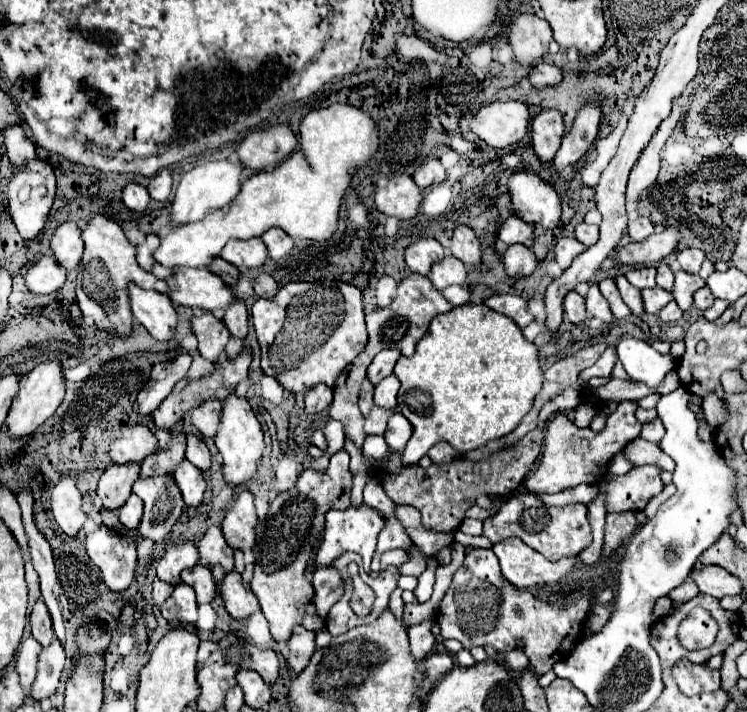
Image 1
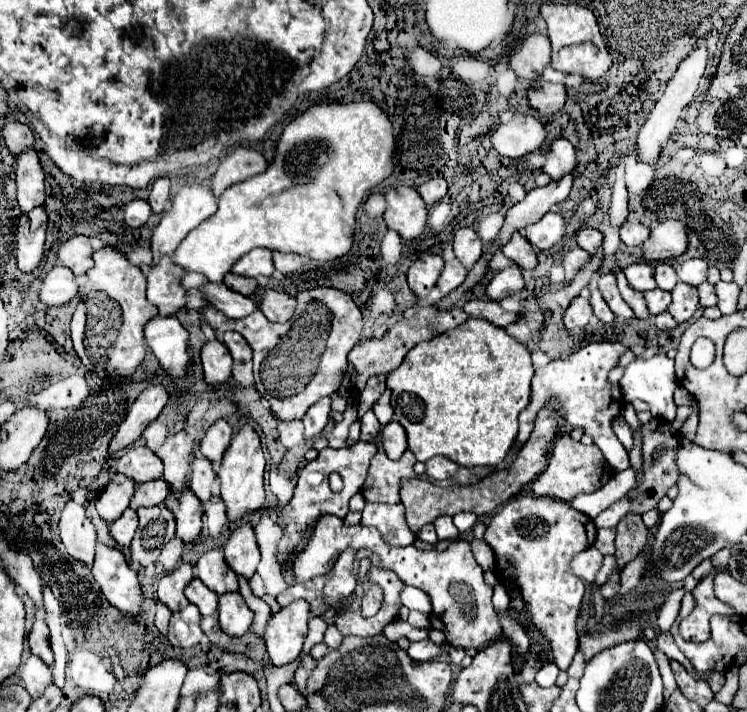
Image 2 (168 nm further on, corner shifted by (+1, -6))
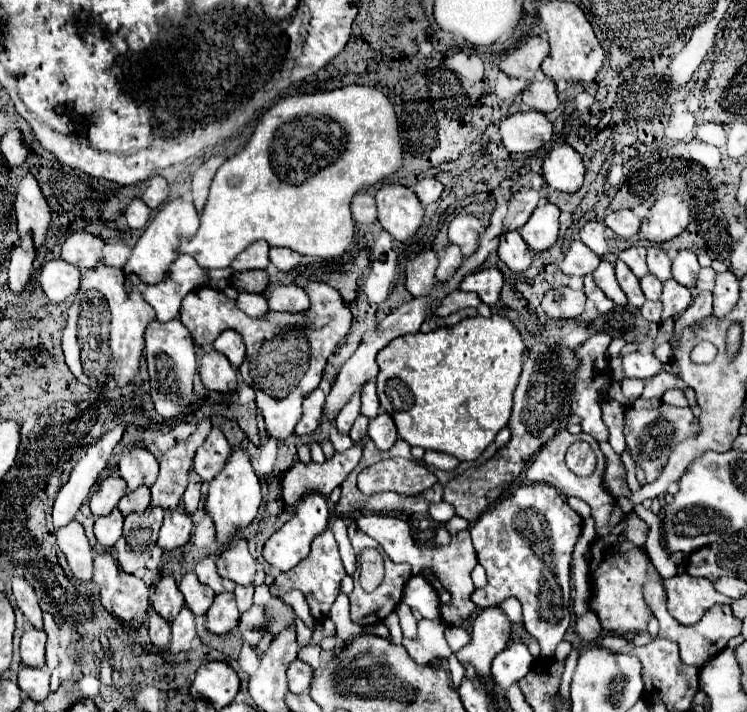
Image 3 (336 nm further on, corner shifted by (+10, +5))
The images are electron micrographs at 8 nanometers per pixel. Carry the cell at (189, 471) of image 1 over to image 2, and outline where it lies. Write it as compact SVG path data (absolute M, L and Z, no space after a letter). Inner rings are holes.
M187 487L179 497L169 495L165 505L175 515L175 523L177 523L175 537L179 537L183 543L197 541L199 533L201 533L201 515L203 515L203 511L201 511L201 503L193 495L193 491Z

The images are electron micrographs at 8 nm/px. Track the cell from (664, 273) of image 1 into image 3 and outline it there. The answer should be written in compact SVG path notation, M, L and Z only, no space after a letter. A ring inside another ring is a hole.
M656 246L648 248L648 270L662 282L670 278L670 260L662 248Z

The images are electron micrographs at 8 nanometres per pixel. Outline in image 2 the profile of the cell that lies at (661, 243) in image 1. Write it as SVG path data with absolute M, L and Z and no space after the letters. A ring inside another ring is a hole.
M661 221L643 243L643 259L649 263L679 257L687 249L687 229L681 221Z

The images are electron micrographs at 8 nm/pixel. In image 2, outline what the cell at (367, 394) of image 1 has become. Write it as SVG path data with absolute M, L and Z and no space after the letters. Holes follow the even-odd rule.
M367 411L361 419L361 441L373 441L381 431L381 423L377 421L373 411Z

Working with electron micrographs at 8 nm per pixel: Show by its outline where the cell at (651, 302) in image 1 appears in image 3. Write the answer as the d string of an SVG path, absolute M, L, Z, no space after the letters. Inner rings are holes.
M648 274L648 276L640 278L640 286L642 286L642 292L644 292L646 300L658 300L658 298L660 298L662 282L660 282L656 276Z

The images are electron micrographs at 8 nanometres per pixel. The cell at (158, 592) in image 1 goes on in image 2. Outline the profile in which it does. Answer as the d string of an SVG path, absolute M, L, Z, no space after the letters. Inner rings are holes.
M159 605L159 607L157 607L157 613L155 613L155 627L159 629L161 635L167 635L169 619L171 619L171 611L167 611L165 605Z

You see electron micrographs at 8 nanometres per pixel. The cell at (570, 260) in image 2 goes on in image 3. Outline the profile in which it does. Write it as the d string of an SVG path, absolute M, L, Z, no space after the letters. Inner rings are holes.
M572 240L568 246L564 260L560 262L560 270L564 274L576 274L576 276L586 276L592 274L600 264L600 258L588 250L580 240Z

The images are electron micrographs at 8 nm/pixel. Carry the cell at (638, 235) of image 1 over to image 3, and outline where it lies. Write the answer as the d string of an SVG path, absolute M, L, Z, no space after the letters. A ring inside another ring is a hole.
M618 210L618 212L612 212L610 216L606 216L604 224L608 228L612 228L616 232L616 236L628 240L632 236L638 234L638 228L640 228L640 220L630 212L630 210Z

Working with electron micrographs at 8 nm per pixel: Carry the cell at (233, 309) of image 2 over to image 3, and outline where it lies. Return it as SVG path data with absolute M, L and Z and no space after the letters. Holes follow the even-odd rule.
M240 292L236 298L236 306L254 318L260 318L260 316L264 316L264 312L268 312L268 304L266 304L266 298L262 294Z

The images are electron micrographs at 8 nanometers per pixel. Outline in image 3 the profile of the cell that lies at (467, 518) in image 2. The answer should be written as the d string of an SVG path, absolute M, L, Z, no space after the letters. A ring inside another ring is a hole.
M448 502L432 504L428 512L430 512L430 518L434 518L436 522L448 522L452 516L456 516L456 512L454 512L452 504L448 504Z

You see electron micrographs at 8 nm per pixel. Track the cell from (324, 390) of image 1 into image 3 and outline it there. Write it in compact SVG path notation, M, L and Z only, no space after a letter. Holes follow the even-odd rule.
M316 388L314 392L310 392L304 402L302 402L302 418L296 424L296 434L304 436L310 434L318 428L320 418L322 418L322 404L324 404L324 392L320 388Z

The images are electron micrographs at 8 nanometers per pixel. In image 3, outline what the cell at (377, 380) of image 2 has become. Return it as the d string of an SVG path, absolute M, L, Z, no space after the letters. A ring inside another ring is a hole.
M360 388L354 392L350 402L340 410L340 414L336 418L336 426L340 428L340 432L350 432L358 414L360 414Z

